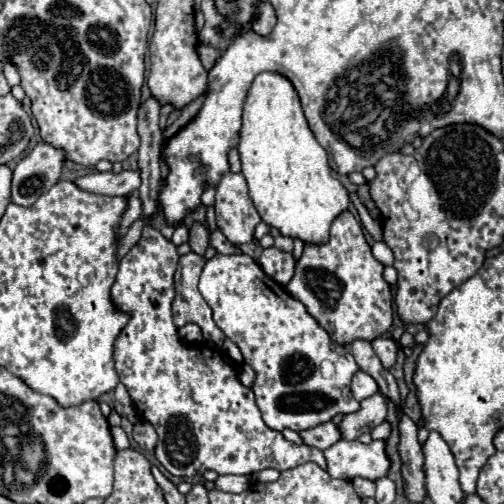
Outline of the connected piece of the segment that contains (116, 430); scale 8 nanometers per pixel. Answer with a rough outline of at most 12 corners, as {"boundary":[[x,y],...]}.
{"boundary":[[112,426],[114,446],[128,448],[128,436],[120,426]]}

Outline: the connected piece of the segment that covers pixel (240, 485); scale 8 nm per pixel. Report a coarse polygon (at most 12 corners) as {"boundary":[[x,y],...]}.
{"boundary":[[218,476],[222,492],[244,492],[248,476]]}

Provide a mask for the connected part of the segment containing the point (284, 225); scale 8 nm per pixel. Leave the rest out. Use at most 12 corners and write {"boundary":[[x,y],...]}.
{"boundary":[[262,72],[238,152],[262,222],[326,244],[350,196],[300,98]]}

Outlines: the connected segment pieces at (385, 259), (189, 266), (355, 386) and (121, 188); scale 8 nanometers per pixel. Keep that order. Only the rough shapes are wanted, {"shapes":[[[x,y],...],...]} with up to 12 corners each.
{"shapes":[[[384,242],[372,246],[372,254],[384,266],[392,264],[392,250]],[[180,256],[174,324],[198,324],[216,350],[226,340],[198,292],[204,258]],[[358,370],[352,378],[352,396],[360,402],[378,392],[372,376]],[[94,172],[74,180],[92,194],[130,196],[138,172]]]}

